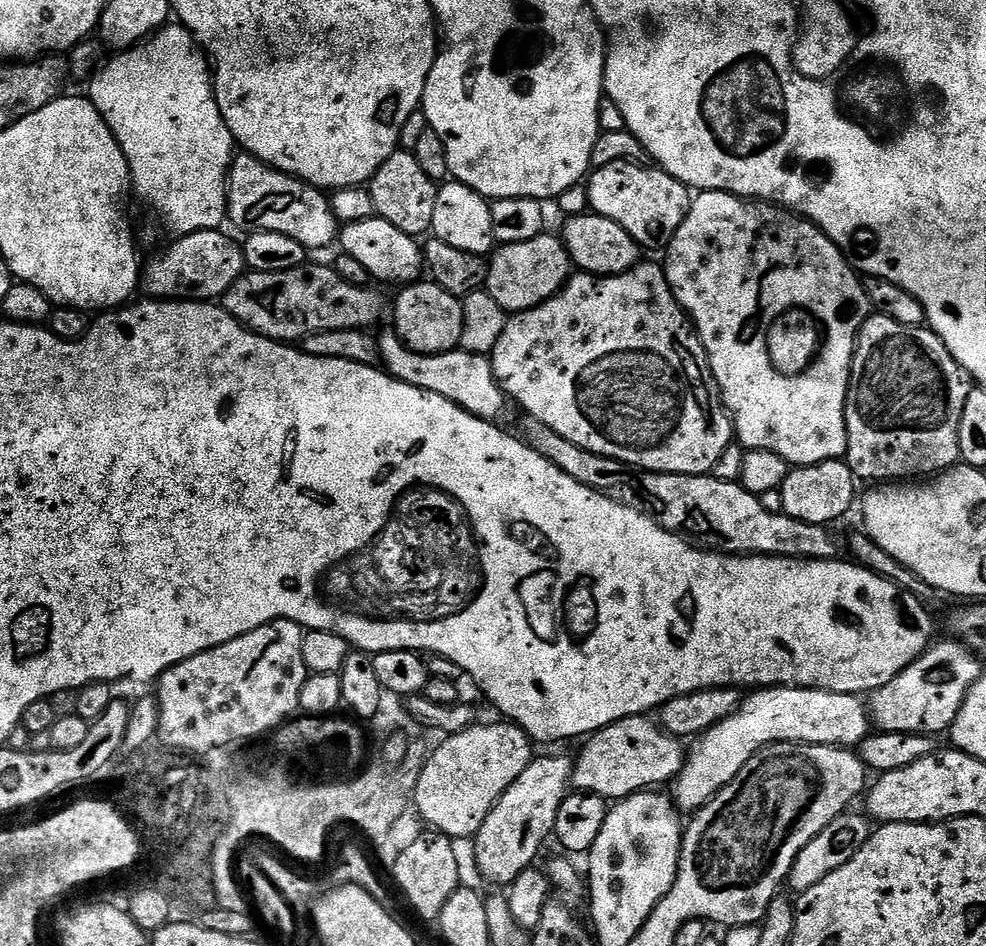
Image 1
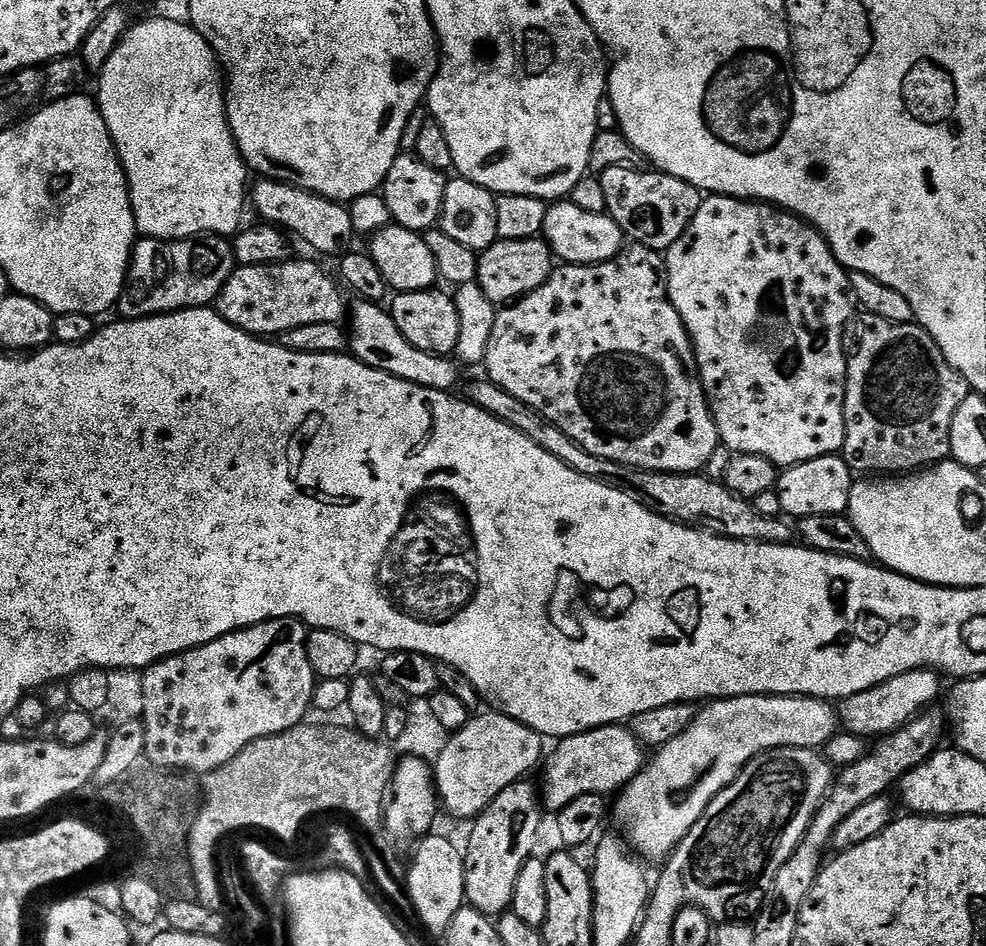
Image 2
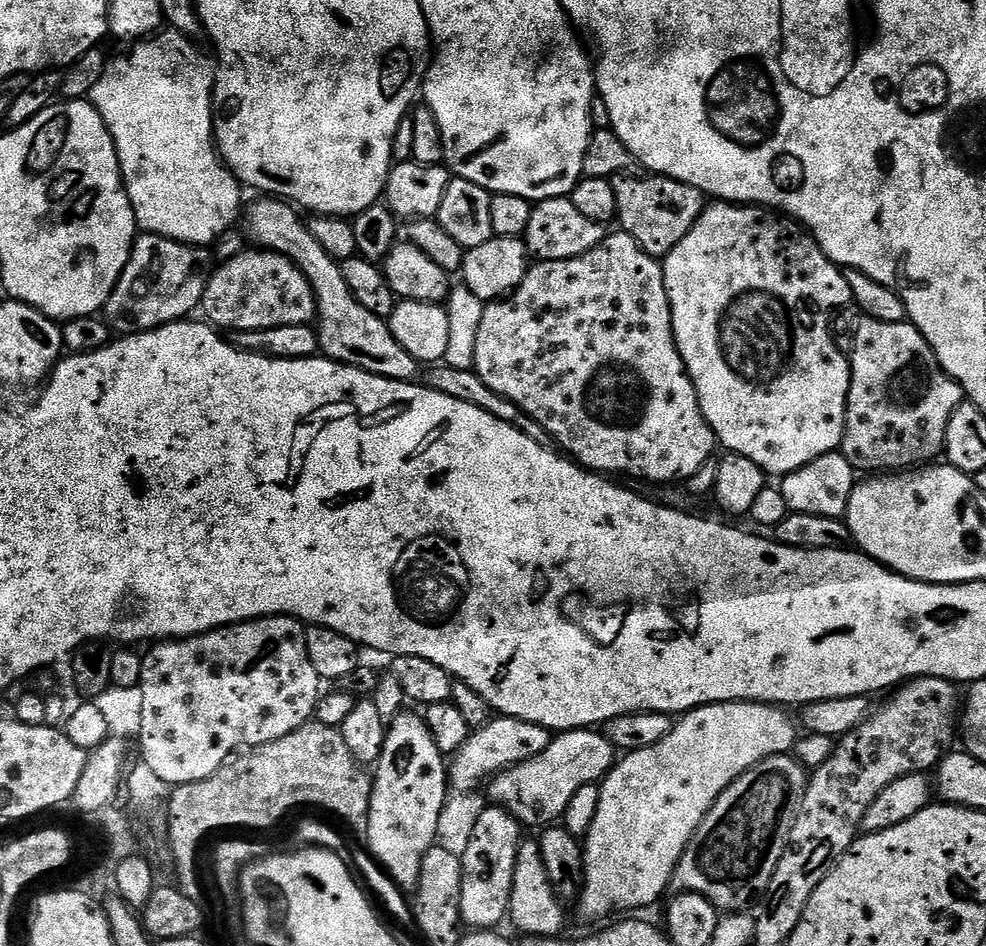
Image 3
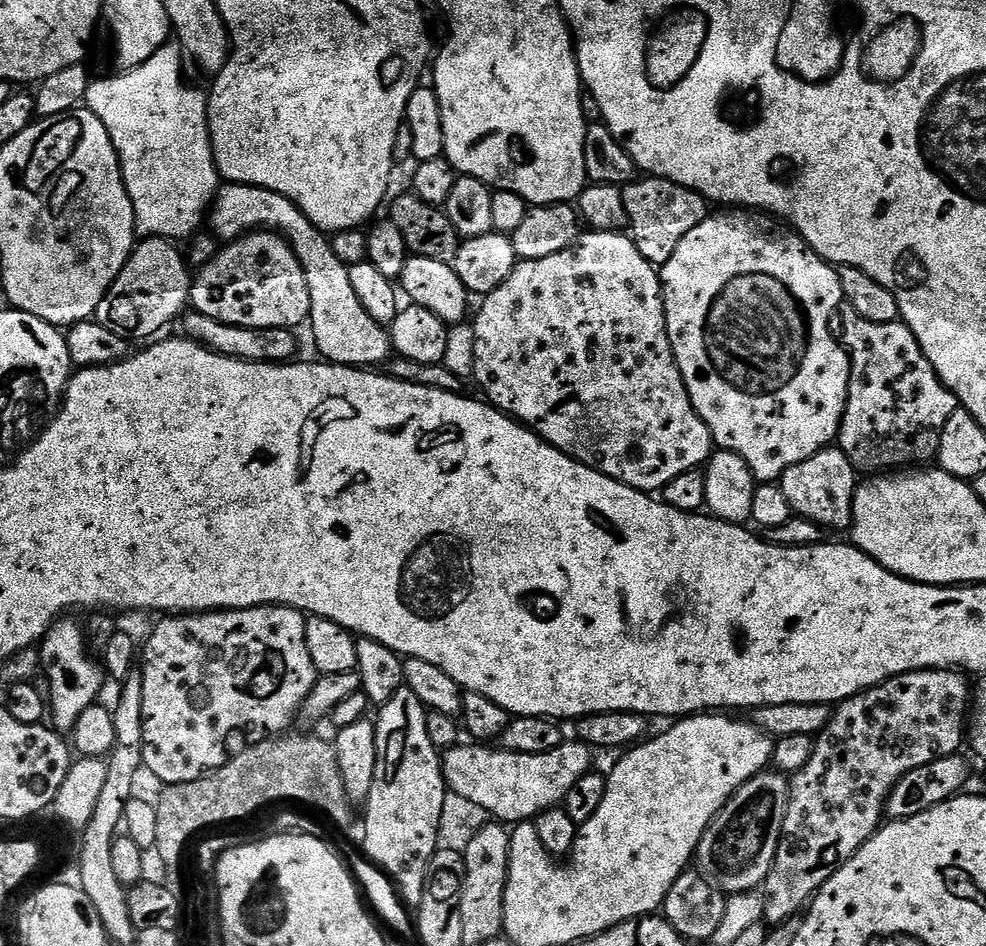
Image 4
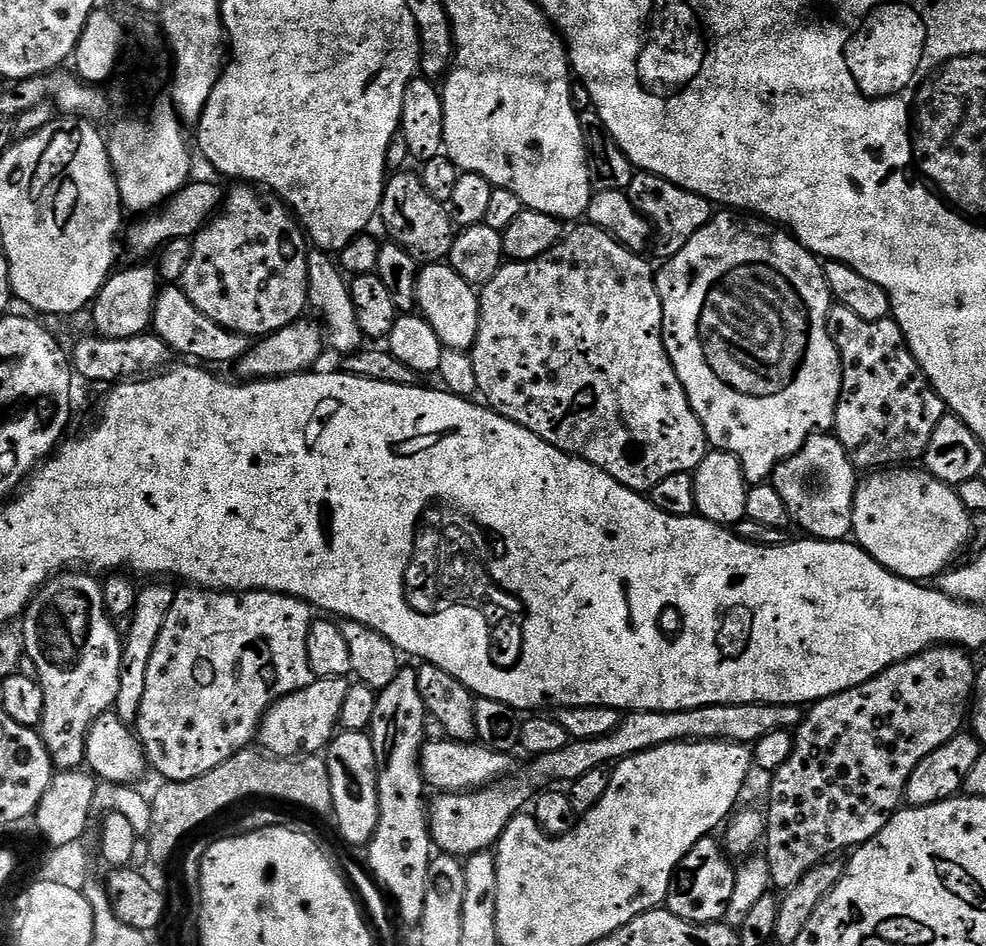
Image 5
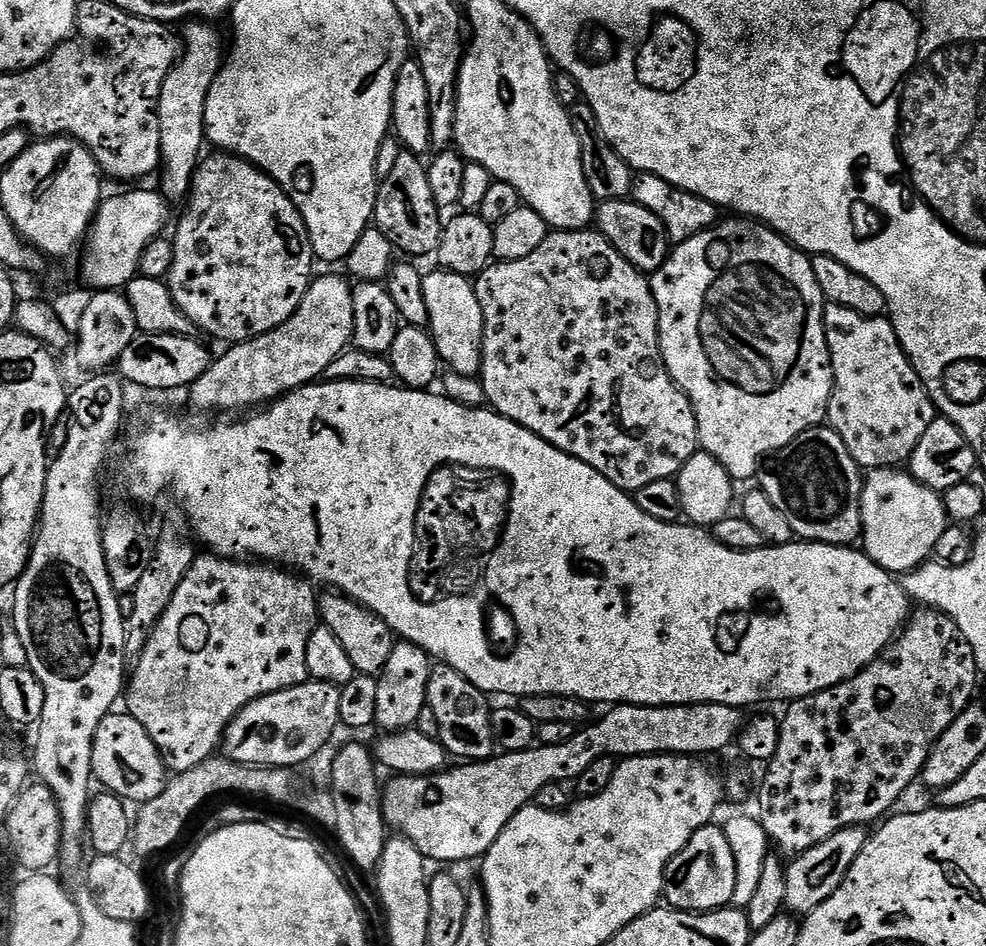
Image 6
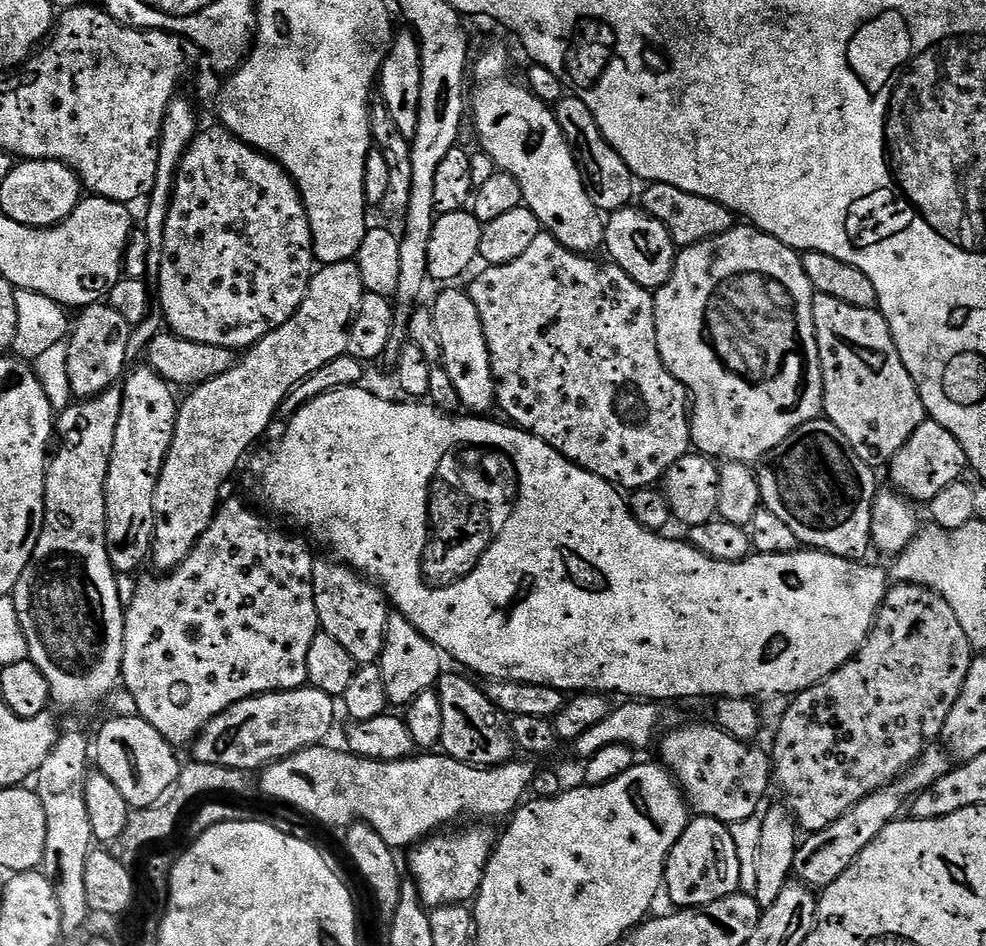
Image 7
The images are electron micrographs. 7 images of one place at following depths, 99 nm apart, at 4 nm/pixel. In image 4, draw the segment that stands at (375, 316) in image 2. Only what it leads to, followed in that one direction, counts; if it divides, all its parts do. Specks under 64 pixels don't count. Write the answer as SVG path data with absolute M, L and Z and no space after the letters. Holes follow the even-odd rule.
M224 182L216 189L210 220L211 216L212 228L221 236L221 241L230 242L239 239L243 234L263 230L276 233L292 247L298 262L302 266L302 274L306 274L306 290L310 290L308 320L310 325L312 324L312 340L316 343L317 350L324 355L321 357L327 363L346 364L349 368L368 370L373 366L383 365L389 359L392 352L392 341L385 325L374 322L374 318L370 318L370 314L366 314L366 310L362 310L362 304L358 302L358 298L355 297L354 290L350 286L348 265L341 262L338 254L334 254L331 239L319 228L316 228L314 222L310 222L310 218L306 218L306 214L302 214L302 210L298 210L298 206L294 202L290 202L290 198L286 198L274 190L266 190L258 186Z

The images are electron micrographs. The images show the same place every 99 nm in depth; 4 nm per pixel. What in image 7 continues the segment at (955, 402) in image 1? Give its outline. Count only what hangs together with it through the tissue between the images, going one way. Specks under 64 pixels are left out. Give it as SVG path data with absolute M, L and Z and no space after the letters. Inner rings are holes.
M821 292L814 298L814 324L824 371L823 415L846 434L862 462L883 469L926 419L918 386L898 354L894 334L876 308L846 306Z

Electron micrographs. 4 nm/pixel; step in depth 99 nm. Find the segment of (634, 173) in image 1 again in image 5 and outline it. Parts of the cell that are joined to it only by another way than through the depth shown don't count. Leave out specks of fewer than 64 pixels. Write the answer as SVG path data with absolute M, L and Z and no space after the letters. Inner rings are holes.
M637 171L626 191L632 205L652 226L654 239L650 245L650 252L653 252L660 262L678 254L678 250L682 250L682 246L686 246L686 242L690 242L690 238L694 238L694 234L702 230L702 226L710 223L714 215L714 206L706 198L682 186L674 186L674 182L649 172Z

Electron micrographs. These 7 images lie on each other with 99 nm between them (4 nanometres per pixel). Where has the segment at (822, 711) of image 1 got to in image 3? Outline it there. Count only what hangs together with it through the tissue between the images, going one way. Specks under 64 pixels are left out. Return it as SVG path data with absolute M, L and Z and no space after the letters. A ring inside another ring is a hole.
M742 700L707 704L683 713L662 742L654 742L654 746L646 746L646 750L621 755L600 784L598 814L594 814L594 822L582 840L584 890L578 907L588 916L608 916L615 908L624 914L627 908L650 907L664 891L669 891L672 875L680 865L686 846L716 799L758 762L793 751L798 724L784 712L787 711L775 704Z

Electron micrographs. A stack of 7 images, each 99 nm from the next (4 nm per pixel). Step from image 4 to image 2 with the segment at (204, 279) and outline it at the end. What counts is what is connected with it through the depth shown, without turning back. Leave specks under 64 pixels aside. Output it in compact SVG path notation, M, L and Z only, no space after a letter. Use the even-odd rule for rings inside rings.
M289 258L282 264L237 267L232 277L222 286L220 295L214 301L214 307L226 322L241 328L243 332L251 332L257 338L276 338L290 330L298 330L298 326L314 326L314 322L340 324L343 316L344 319L346 316L345 293L333 277L332 280L318 265L295 258Z

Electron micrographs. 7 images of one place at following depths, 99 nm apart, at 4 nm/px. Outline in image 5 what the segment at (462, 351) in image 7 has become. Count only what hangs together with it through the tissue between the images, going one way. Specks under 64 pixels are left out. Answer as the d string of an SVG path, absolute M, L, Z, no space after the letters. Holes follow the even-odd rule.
M447 262L426 264L421 267L416 287L416 308L438 334L445 349L454 352L468 352L478 338L480 325L480 297L477 289L466 282Z

